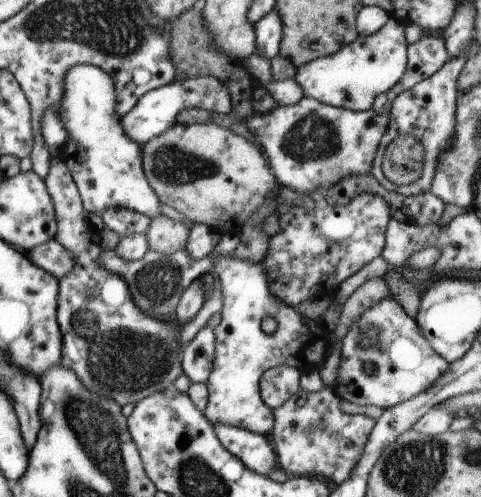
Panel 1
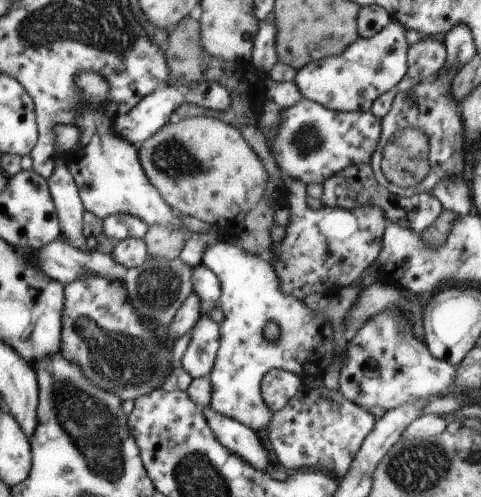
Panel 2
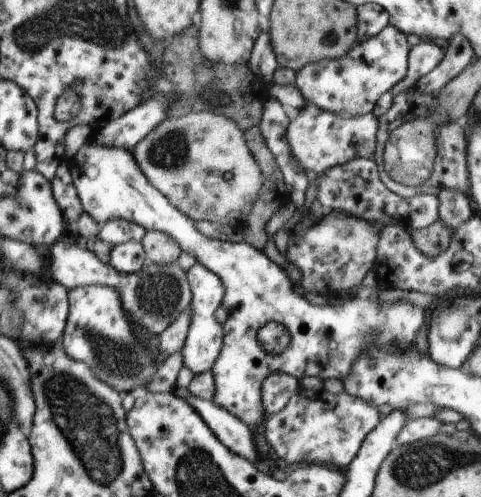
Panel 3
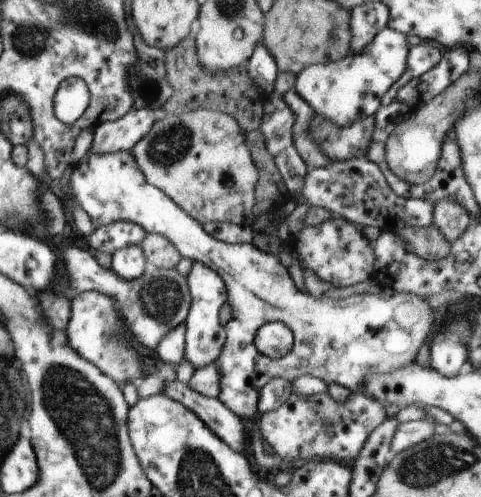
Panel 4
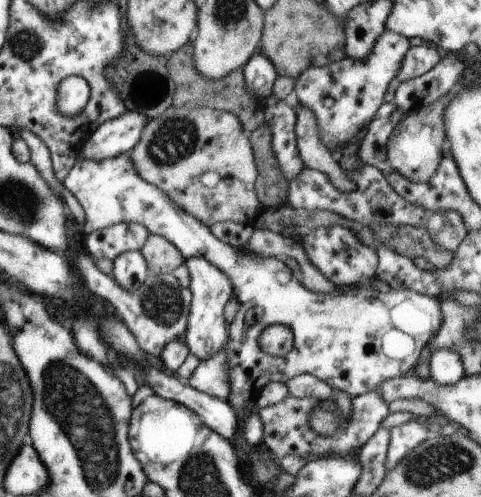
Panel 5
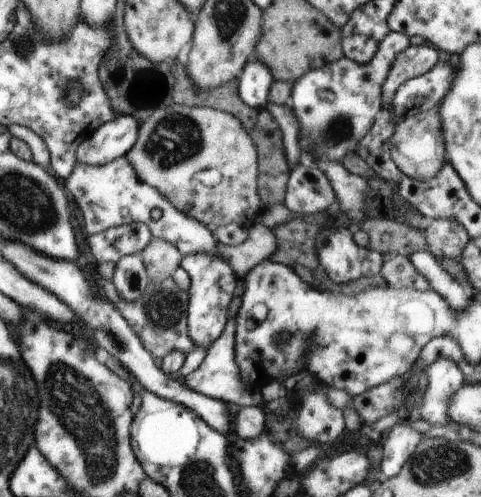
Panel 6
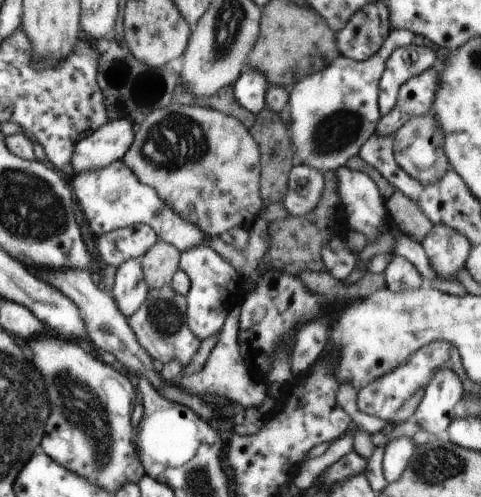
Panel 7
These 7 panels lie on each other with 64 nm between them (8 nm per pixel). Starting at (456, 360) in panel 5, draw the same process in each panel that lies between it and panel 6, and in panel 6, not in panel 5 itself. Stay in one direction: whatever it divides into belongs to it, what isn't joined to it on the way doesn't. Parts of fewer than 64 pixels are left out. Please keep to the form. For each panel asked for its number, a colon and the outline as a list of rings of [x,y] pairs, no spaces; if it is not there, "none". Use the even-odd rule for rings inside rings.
6: [[[437,358],[429,368],[427,368],[427,390],[423,394],[423,406],[421,414],[415,418],[421,418],[433,426],[445,426],[451,424],[447,406],[451,394],[465,382],[463,372],[457,368],[453,360],[447,358]]]

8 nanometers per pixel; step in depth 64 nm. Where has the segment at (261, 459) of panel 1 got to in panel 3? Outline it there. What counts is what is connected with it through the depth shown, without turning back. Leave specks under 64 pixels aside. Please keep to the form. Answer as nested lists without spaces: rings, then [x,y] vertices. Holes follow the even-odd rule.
[[[173,388],[173,394],[179,398],[185,398],[197,410],[197,414],[209,426],[209,430],[219,438],[219,442],[223,442],[231,452],[239,454],[241,458],[247,458],[251,464],[261,462],[261,456],[255,452],[255,446],[251,440],[251,430],[247,428],[245,422],[237,420],[225,408],[219,408],[215,402],[205,402],[205,400],[193,398],[189,394],[189,390]]]

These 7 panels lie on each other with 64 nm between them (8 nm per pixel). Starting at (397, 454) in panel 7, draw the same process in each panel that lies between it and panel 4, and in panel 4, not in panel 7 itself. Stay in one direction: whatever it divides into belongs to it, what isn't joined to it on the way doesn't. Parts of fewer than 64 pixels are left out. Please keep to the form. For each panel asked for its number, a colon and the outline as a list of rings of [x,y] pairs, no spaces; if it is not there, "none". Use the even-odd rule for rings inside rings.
4: [[[431,418],[399,424],[397,432],[391,440],[391,456],[397,456],[397,454],[409,450],[411,446],[431,438],[433,436],[433,426],[435,426],[435,422]]]
5: [[[411,418],[409,422],[395,426],[389,432],[391,432],[391,440],[389,440],[387,462],[385,462],[387,472],[395,470],[397,462],[403,460],[409,450],[413,450],[415,446],[419,446],[431,436],[431,432],[425,428],[425,420],[421,418]]]
6: [[[399,422],[391,430],[387,430],[383,444],[383,462],[379,466],[387,480],[399,474],[403,464],[409,460],[409,456],[415,452],[415,448],[421,442],[423,442],[421,434],[409,428],[409,422]]]

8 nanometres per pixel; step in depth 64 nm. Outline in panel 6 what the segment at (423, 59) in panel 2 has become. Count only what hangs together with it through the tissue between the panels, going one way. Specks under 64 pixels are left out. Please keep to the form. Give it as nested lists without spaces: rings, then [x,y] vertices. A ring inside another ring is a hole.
[[[409,46],[407,50],[403,50],[395,58],[383,84],[383,108],[389,108],[393,104],[393,96],[403,82],[427,74],[437,64],[437,56],[437,48],[429,46]]]

